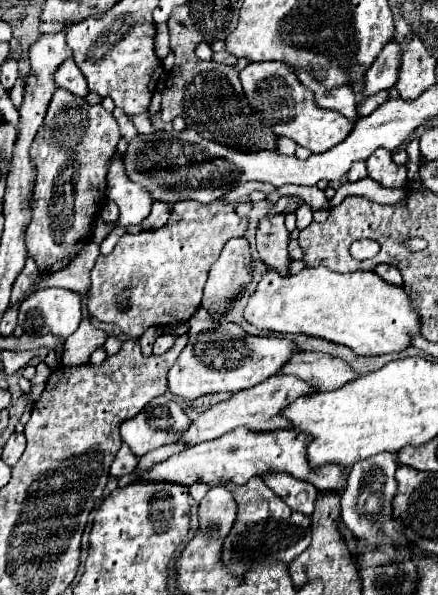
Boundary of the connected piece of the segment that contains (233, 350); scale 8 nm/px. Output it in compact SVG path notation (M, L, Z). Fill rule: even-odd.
M203 307L189 319L187 345L175 365L169 369L169 391L189 401L211 393L237 393L255 387L277 375L285 363L297 353L297 345L285 337L255 337L245 333L239 325L209 319Z

